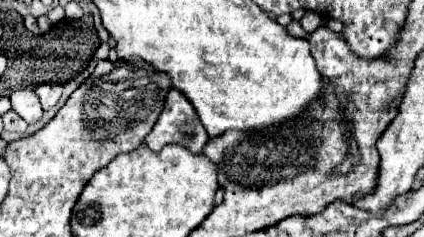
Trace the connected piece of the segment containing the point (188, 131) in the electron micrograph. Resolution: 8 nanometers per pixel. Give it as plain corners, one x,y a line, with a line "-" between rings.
170,90
164,110
146,138
146,146
160,150
164,144
182,144
200,154
208,140
204,126
198,126
198,114
190,100
180,90

